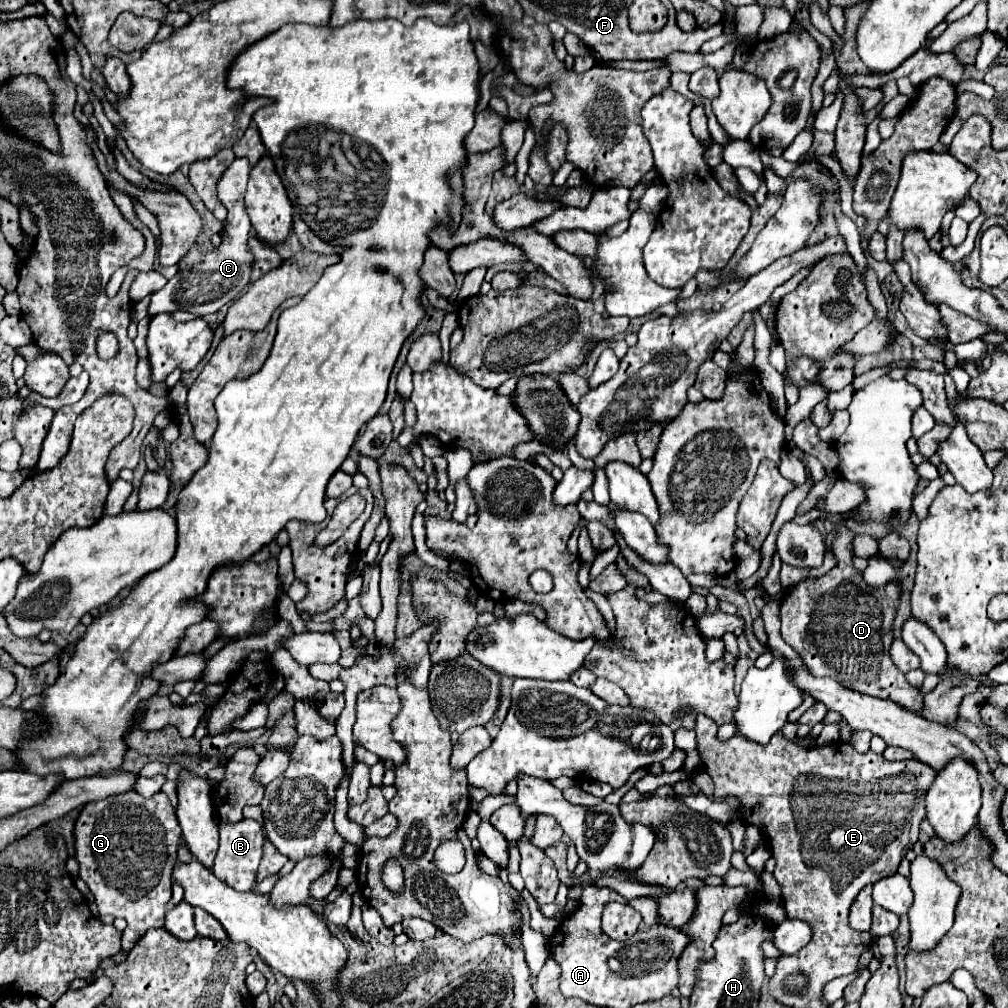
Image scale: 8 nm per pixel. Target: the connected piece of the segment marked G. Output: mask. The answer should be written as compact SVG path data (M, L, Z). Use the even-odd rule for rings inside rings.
M130 791L104 801L88 803L80 811L74 823L74 847L76 847L74 857L80 865L80 879L92 891L98 911L126 919L128 925L122 933L124 951L130 951L134 947L136 937L146 933L150 927L164 925L166 907L172 897L172 869L176 865L178 845L182 845L182 835L180 835L176 809L172 807L166 793L162 791L150 799Z

